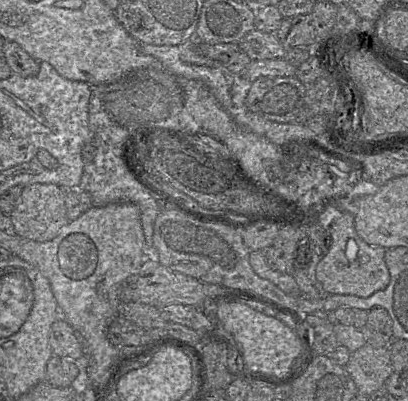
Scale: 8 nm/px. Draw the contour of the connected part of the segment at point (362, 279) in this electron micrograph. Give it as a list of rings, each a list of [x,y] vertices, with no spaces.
[[[349,212],[332,215],[327,225],[330,246],[315,270],[316,279],[326,293],[368,298],[384,290],[390,282],[390,274],[385,264],[387,249],[371,246],[361,239],[355,229],[354,216]]]

